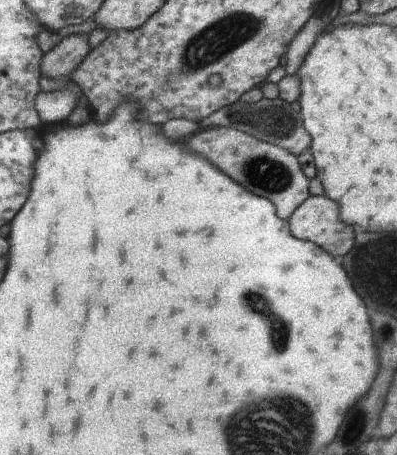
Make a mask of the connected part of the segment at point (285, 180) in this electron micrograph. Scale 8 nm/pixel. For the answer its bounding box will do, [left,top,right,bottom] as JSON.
[188,127,310,220]

